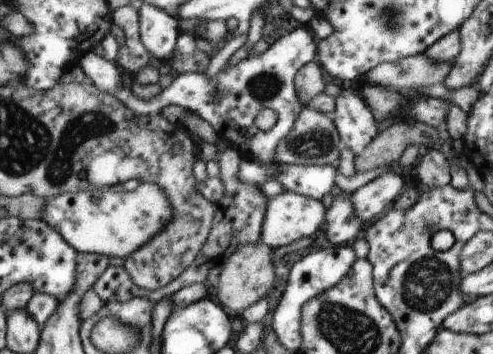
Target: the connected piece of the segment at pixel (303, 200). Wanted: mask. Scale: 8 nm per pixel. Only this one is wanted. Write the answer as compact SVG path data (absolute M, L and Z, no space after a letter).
M282 192L268 199L264 224L259 238L274 248L288 245L300 238L312 236L323 220L319 200L295 192Z

